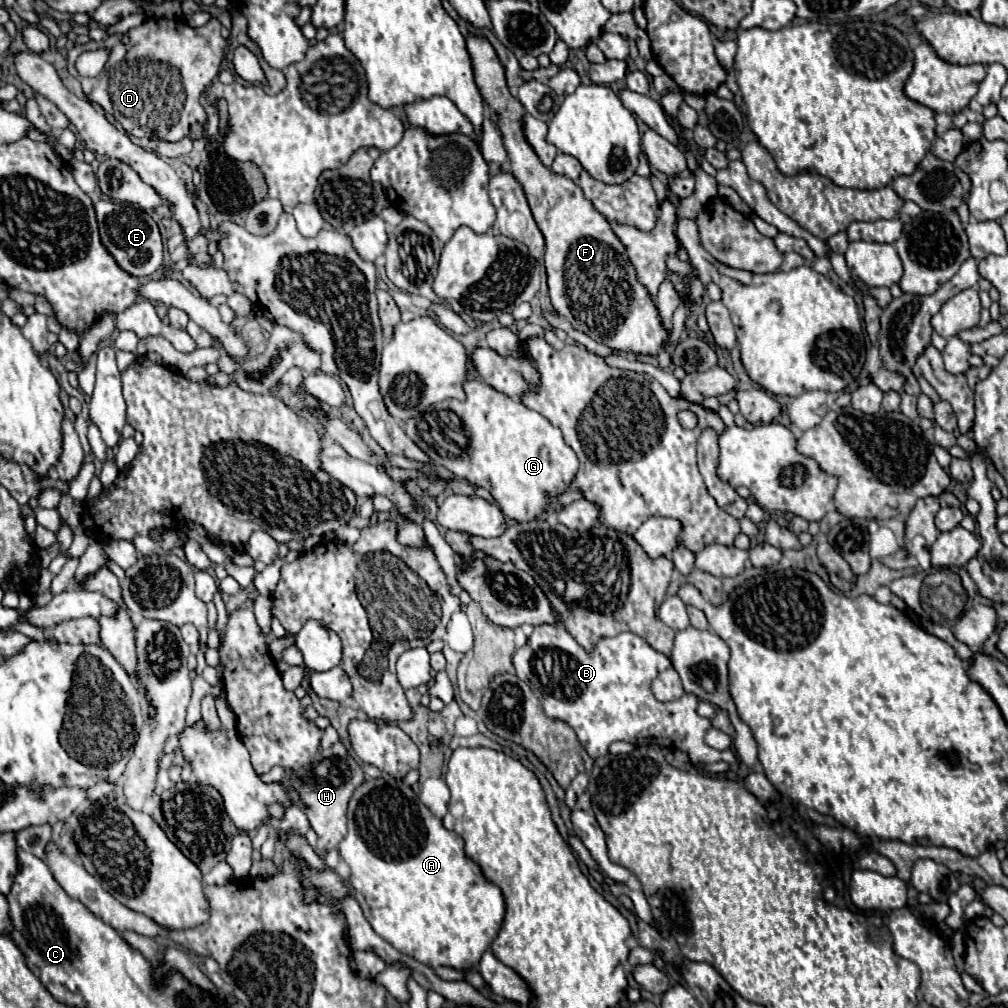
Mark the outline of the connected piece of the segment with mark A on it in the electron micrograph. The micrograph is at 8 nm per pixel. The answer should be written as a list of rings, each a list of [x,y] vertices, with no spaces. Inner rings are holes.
[[[392,776],[366,780],[358,786],[348,806],[348,834],[338,850],[350,866],[354,896],[380,938],[404,956],[432,968],[450,966],[470,970],[478,966],[504,920],[506,904],[502,890],[484,878],[480,866],[464,854],[464,840],[456,832],[446,830],[442,820],[428,812],[410,786],[404,786]]]

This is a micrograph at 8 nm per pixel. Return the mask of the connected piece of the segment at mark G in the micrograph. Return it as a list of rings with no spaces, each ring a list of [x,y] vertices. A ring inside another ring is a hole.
[[[468,380],[464,384],[464,392],[464,402],[444,400],[440,404],[434,404],[428,416],[426,412],[420,412],[414,418],[406,420],[406,434],[428,454],[436,466],[446,468],[456,478],[468,480],[472,486],[486,488],[508,518],[516,522],[534,520],[546,510],[552,500],[570,488],[572,478],[578,470],[578,458],[574,450],[564,442],[560,428],[552,426],[542,414],[526,408],[522,402],[494,390],[492,386],[480,380]]]

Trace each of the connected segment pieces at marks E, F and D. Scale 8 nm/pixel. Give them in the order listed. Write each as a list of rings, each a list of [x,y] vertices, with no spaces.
[[[98,200],[94,204],[98,224],[100,224],[100,236],[102,244],[108,248],[108,252],[116,258],[120,268],[124,268],[128,274],[134,274],[138,278],[146,278],[154,274],[164,264],[164,244],[162,236],[158,232],[158,224],[148,216],[142,208],[132,204],[120,204],[112,200]]]
[[[468,34],[466,48],[472,58],[476,86],[490,108],[492,120],[500,126],[510,158],[510,172],[524,186],[534,220],[544,234],[544,262],[554,310],[564,316],[572,328],[614,350],[636,354],[662,350],[668,330],[664,330],[660,312],[652,298],[648,298],[648,290],[636,282],[636,268],[628,262],[624,244],[616,238],[610,222],[592,206],[580,186],[576,186],[570,178],[564,178],[564,174],[552,174],[552,170],[540,162],[532,146],[528,146],[522,124],[524,108],[510,94],[506,70],[500,64],[492,44],[484,36]]]
[[[148,18],[142,26],[129,30],[128,37],[131,46],[124,60],[116,62],[112,54],[112,60],[108,60],[112,66],[98,76],[100,82],[98,78],[82,78],[76,68],[68,70],[80,80],[86,96],[92,92],[90,102],[100,104],[136,138],[148,136],[176,142],[188,134],[192,122],[204,124],[206,114],[200,104],[200,94],[218,76],[226,50],[226,40],[220,36],[220,22],[212,18],[206,26],[192,28],[184,20]]]

